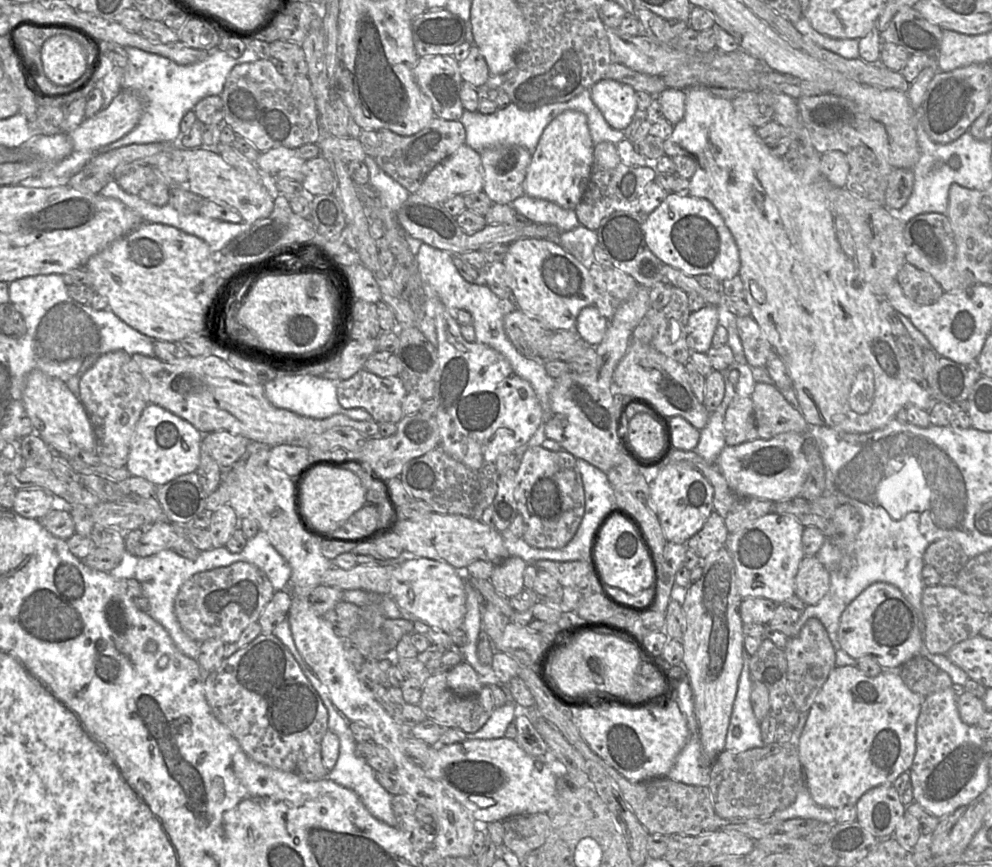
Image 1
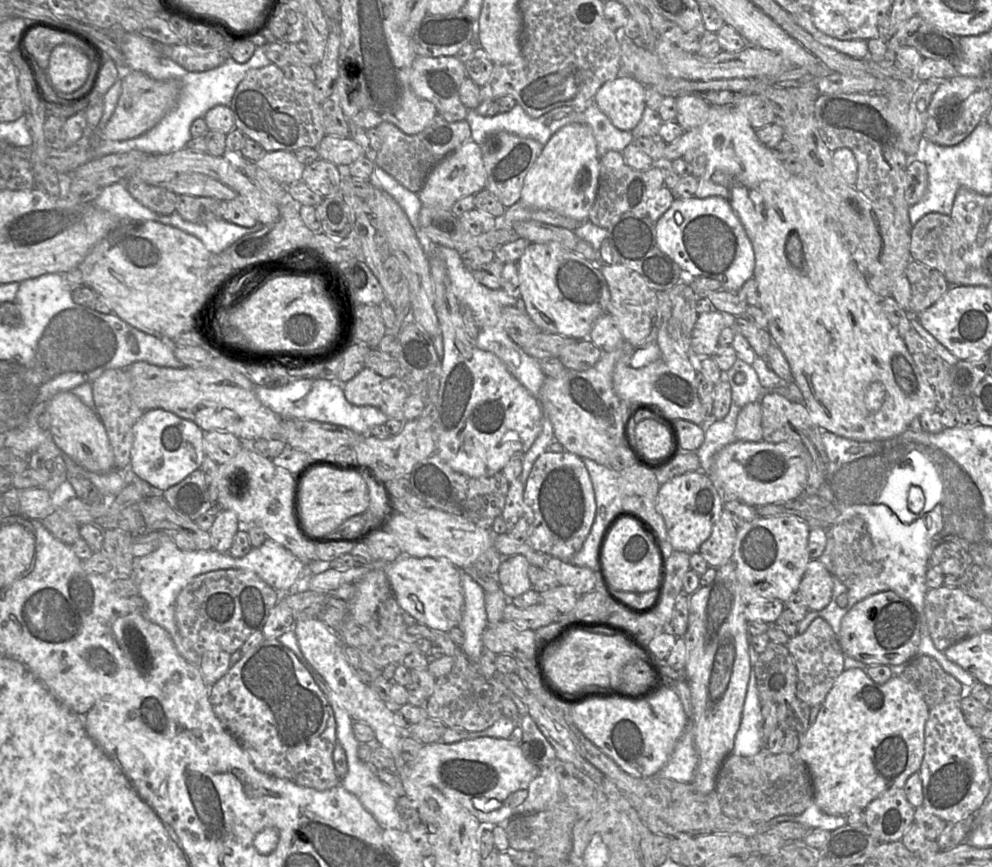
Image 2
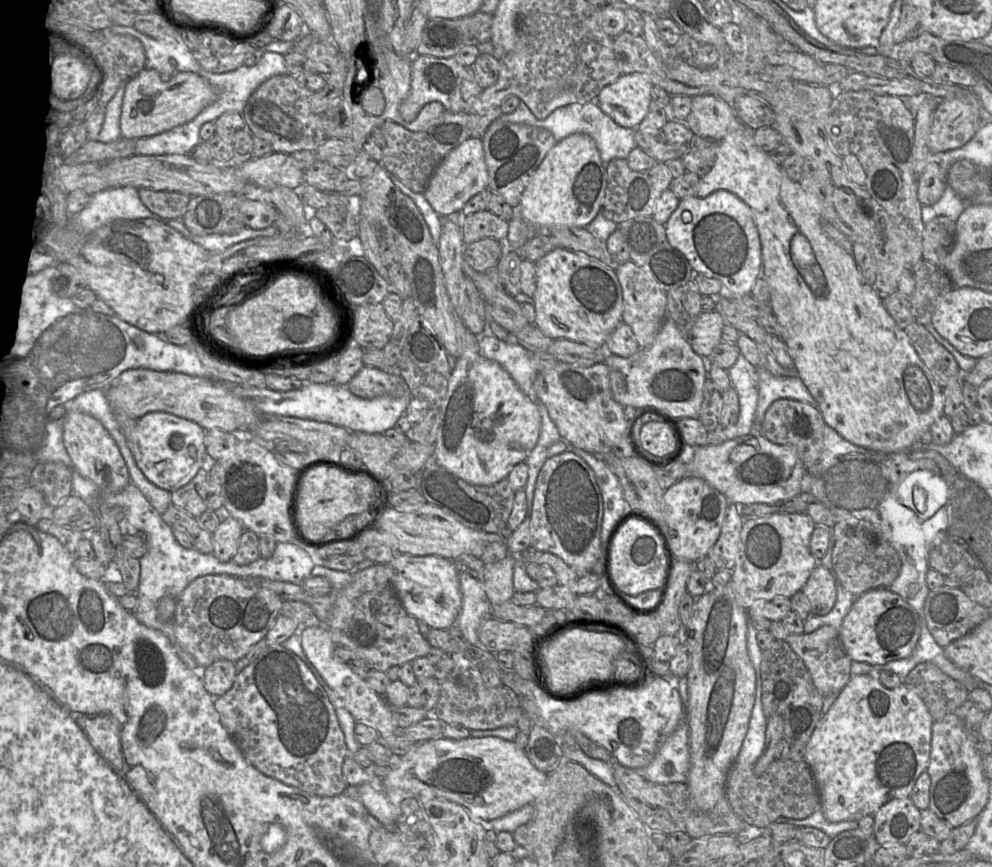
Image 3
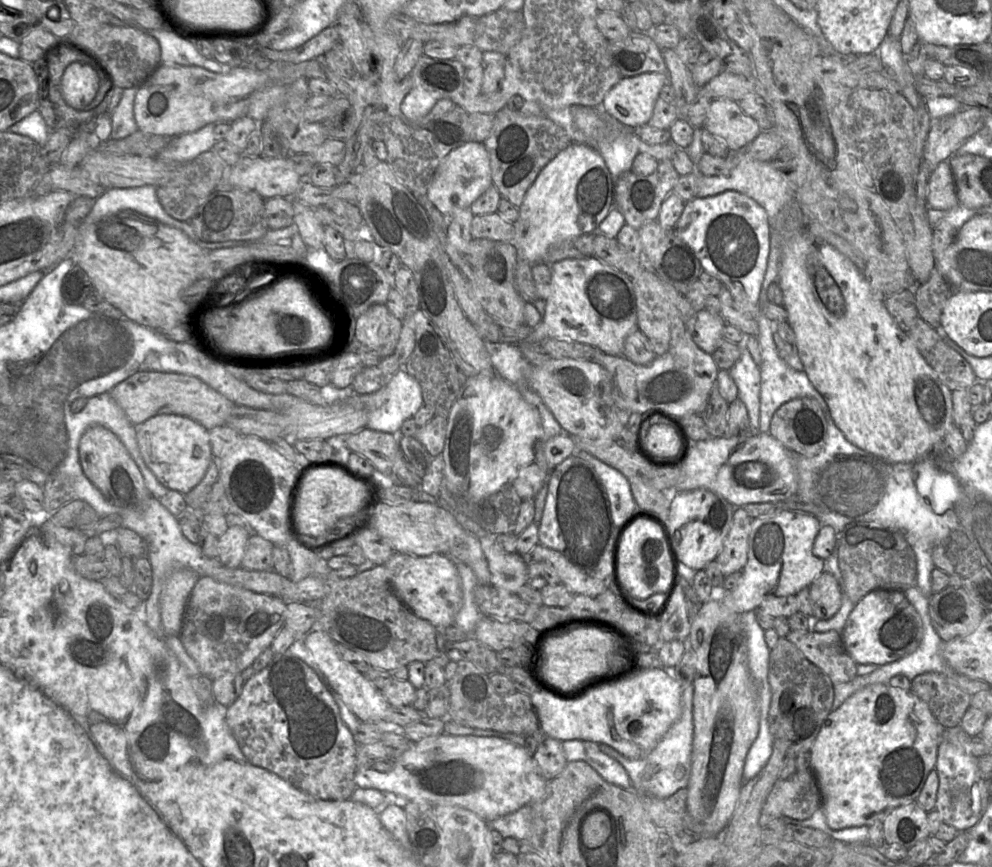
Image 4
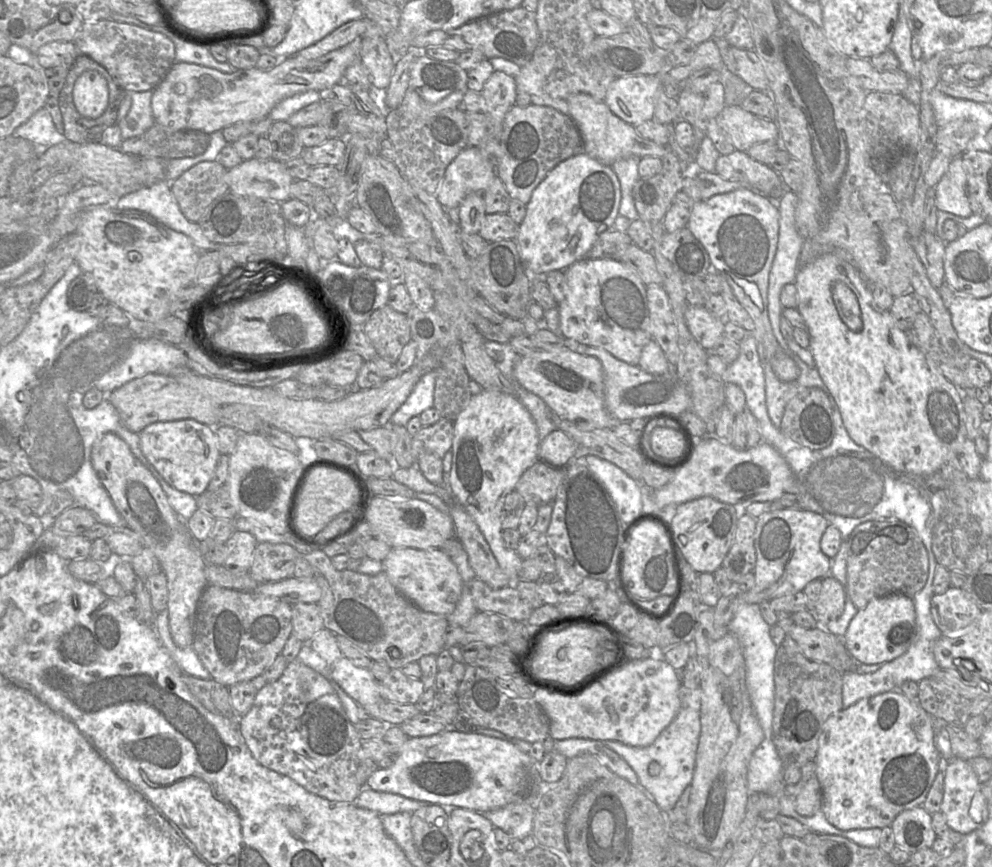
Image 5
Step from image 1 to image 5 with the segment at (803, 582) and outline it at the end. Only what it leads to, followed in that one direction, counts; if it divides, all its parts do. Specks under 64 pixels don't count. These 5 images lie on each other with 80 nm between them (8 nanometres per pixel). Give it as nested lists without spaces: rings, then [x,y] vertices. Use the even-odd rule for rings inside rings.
[[[830,574],[825,576],[821,582],[821,591],[816,601],[814,615],[824,628],[843,613],[846,591],[841,583]]]

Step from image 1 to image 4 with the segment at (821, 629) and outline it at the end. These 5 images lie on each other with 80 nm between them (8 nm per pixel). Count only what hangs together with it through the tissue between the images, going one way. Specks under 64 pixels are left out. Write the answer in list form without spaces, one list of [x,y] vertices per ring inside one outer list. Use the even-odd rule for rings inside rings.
[[[791,630],[786,636],[803,655],[821,669],[834,685],[849,682],[857,675],[857,663],[846,651],[841,633]]]

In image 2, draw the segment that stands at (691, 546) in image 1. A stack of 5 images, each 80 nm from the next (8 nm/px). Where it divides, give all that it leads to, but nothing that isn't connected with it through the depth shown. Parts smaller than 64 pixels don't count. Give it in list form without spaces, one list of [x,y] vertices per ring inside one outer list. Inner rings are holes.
[[[723,509],[714,524],[711,535],[698,550],[710,567],[720,567],[732,561],[738,527],[731,514]]]

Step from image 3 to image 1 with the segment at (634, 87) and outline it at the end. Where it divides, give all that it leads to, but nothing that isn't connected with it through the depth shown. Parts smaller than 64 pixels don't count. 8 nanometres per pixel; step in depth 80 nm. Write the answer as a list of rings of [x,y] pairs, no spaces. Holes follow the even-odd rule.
[[[603,79],[589,91],[592,102],[611,128],[623,131],[629,126],[637,111],[636,91],[631,86]]]

